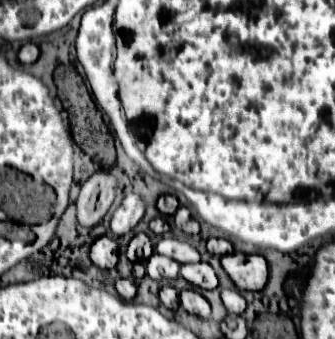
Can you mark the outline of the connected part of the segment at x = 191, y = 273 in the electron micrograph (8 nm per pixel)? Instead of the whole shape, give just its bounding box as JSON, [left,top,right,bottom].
[181,262,219,290]

